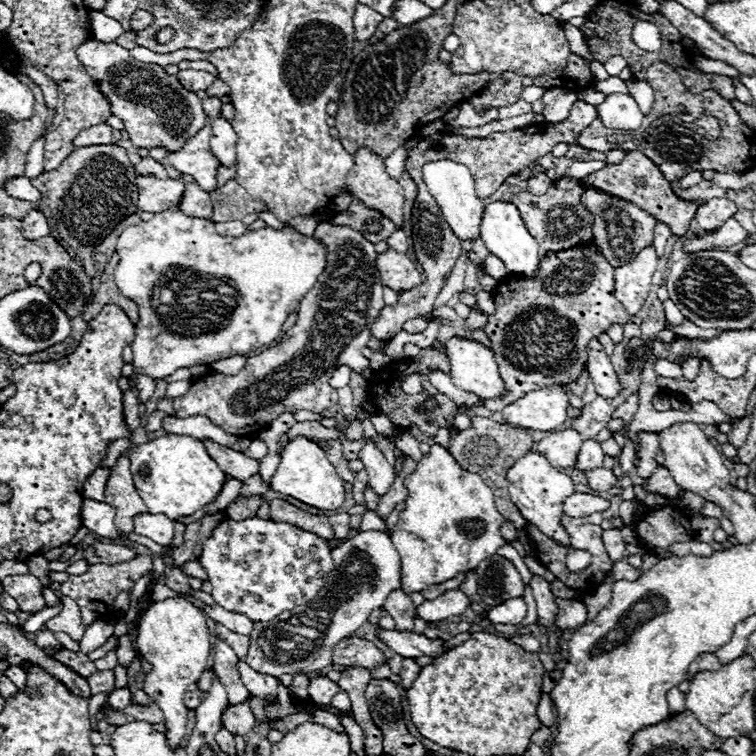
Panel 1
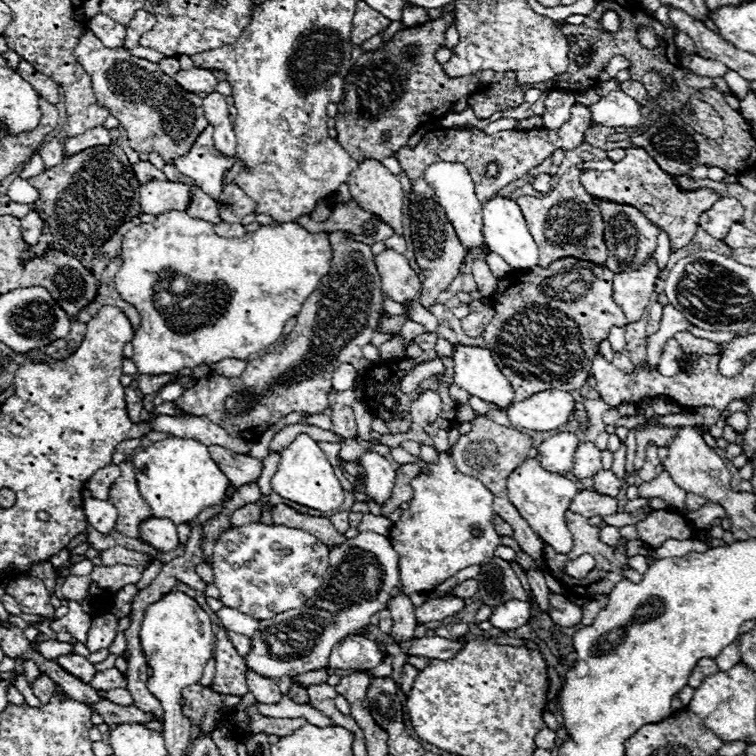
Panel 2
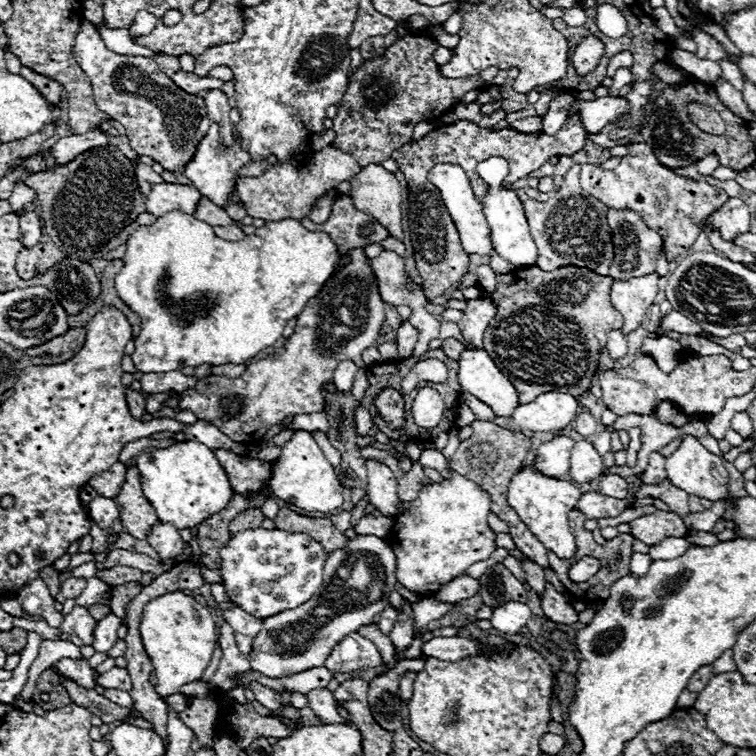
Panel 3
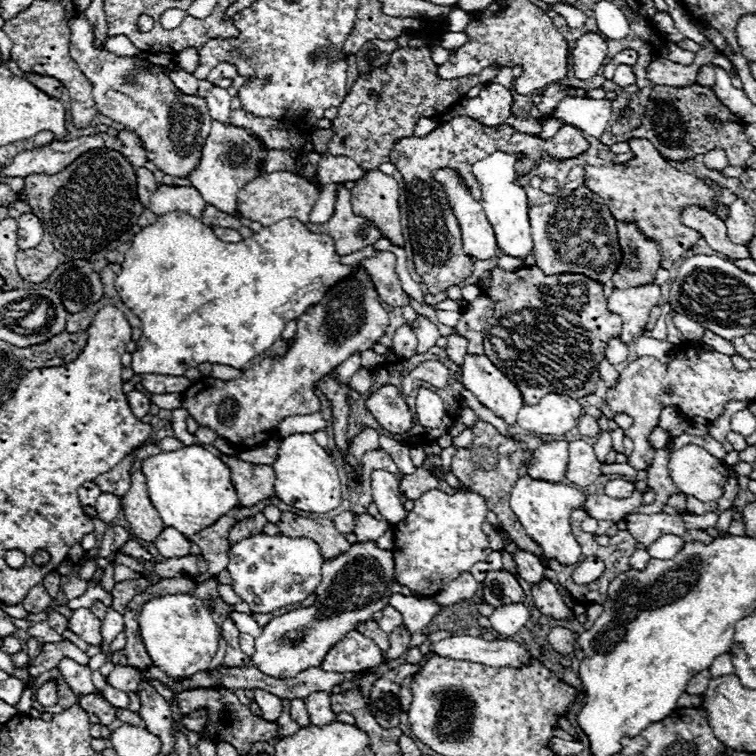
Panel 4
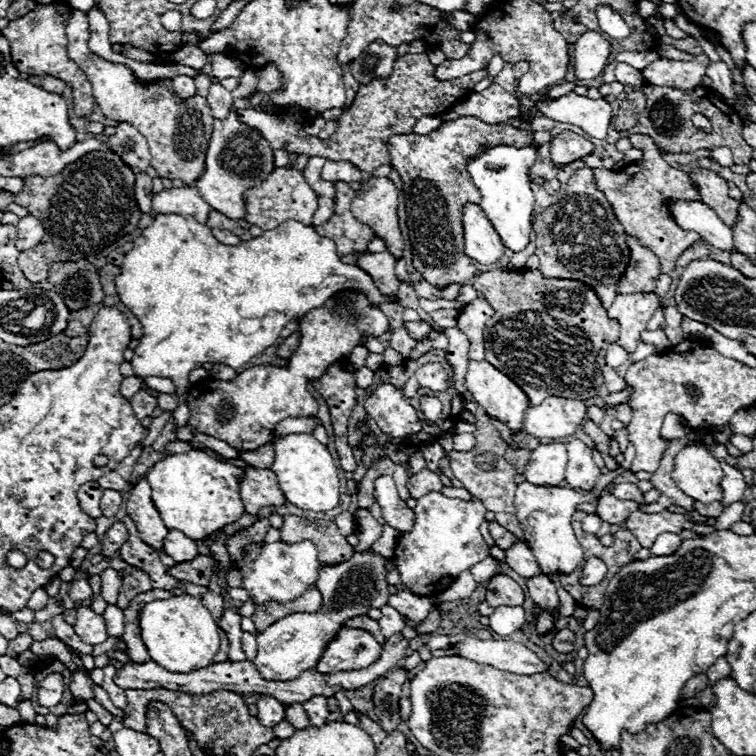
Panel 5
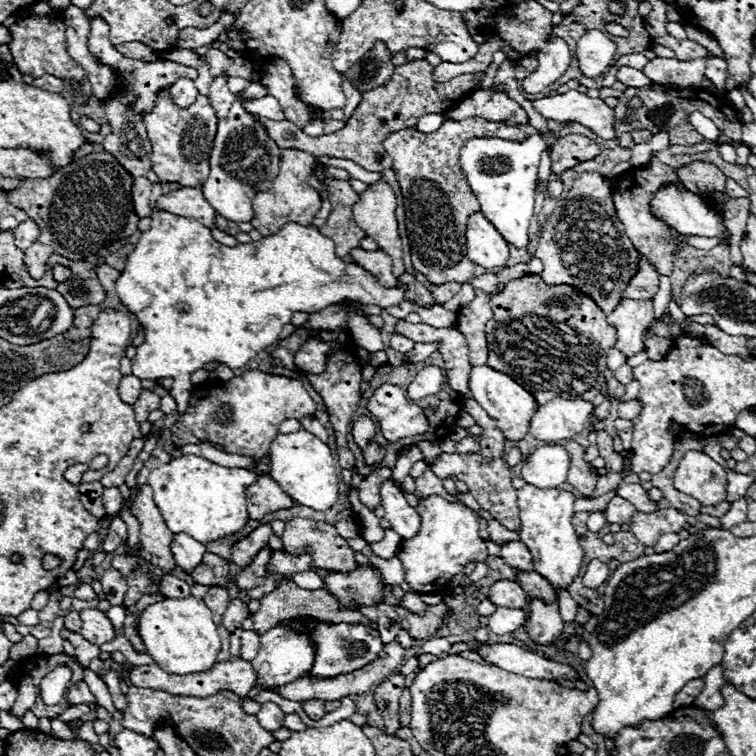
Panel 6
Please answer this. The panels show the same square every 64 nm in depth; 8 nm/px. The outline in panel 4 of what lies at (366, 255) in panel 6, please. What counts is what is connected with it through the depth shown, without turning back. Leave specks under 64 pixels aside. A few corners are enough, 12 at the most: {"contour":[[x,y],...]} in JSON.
{"contour":[[392,252],[362,260],[382,302],[406,306]]}

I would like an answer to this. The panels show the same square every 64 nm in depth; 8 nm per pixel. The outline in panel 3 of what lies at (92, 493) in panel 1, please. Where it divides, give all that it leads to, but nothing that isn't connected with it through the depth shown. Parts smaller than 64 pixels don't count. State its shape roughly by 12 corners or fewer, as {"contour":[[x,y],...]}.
{"contour":[[126,464],[90,478],[98,496],[114,498],[126,482]]}

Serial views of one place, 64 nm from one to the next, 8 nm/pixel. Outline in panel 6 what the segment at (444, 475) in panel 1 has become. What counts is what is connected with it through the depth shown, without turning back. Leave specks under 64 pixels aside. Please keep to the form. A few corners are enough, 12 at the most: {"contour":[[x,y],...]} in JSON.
{"contour":[[426,496],[396,556],[412,590],[440,594],[488,556],[478,514]]}

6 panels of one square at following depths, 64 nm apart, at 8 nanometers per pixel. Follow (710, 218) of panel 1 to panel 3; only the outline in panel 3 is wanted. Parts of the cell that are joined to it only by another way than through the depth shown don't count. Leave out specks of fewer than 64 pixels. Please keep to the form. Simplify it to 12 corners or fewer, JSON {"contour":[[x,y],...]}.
{"contour":[[730,198],[714,214],[724,240],[750,232],[750,210]]}

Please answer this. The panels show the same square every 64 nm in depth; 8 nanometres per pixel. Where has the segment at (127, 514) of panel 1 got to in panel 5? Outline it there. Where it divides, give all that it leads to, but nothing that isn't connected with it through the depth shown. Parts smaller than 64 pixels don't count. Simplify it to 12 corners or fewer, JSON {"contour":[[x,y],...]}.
{"contour":[[140,478],[126,514],[138,536],[154,550],[164,550],[168,528],[152,504],[150,486]]}

